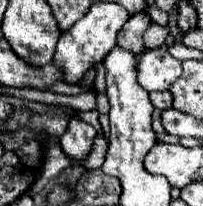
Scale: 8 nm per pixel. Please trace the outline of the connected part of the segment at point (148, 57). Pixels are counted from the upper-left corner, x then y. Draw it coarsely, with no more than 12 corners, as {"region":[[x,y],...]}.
{"region":[[167,45],[145,51],[139,83],[149,93],[167,91],[183,73]]}

